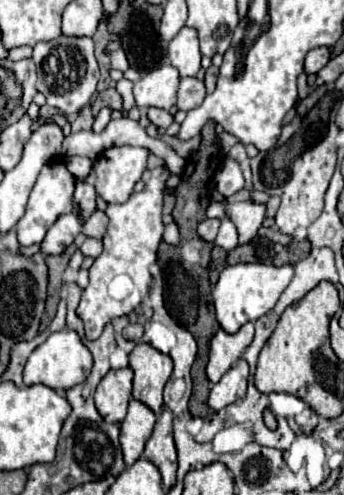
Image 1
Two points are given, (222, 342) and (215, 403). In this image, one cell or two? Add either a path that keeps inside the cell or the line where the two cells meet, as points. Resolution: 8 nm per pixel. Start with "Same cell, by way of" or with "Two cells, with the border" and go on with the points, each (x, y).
Two cells, with the border (211, 384), (219, 382), (219, 380), (221, 380), (221, 378), (237, 363), (237, 360), (243, 357)

